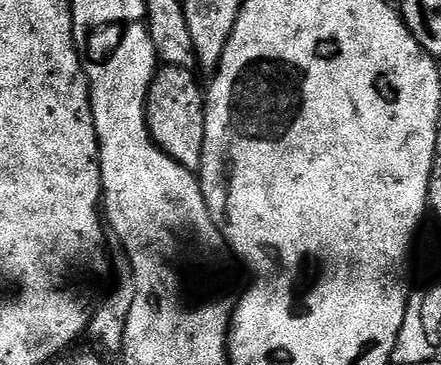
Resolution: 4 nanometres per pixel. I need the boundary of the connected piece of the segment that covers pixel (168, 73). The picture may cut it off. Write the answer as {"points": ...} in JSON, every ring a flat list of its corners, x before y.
{"points":[[161,66,151,83,147,97,147,125,153,141,169,157,178,161,188,171,197,172,205,145,206,97,196,83,193,70,184,67]]}

